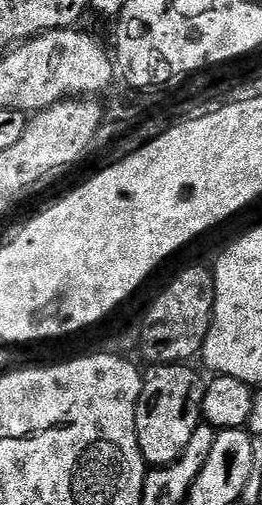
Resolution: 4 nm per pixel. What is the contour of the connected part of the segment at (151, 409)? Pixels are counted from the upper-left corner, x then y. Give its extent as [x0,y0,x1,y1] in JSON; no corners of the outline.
[135,363,204,467]

